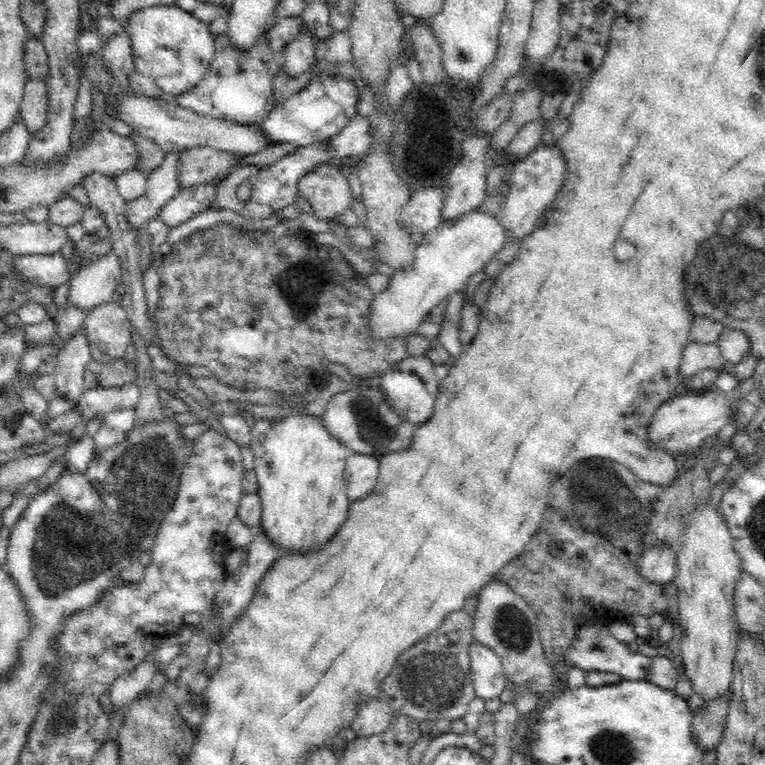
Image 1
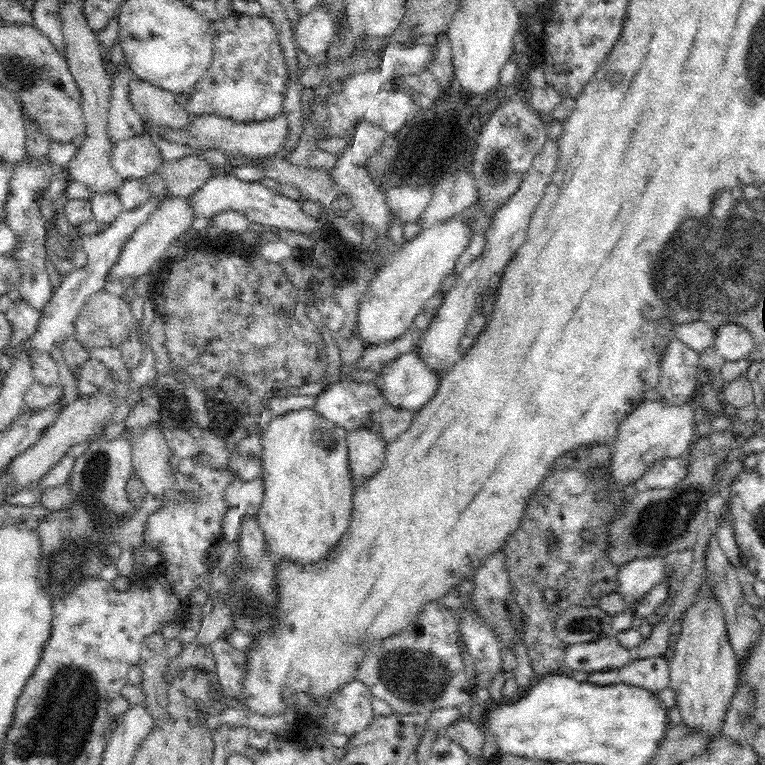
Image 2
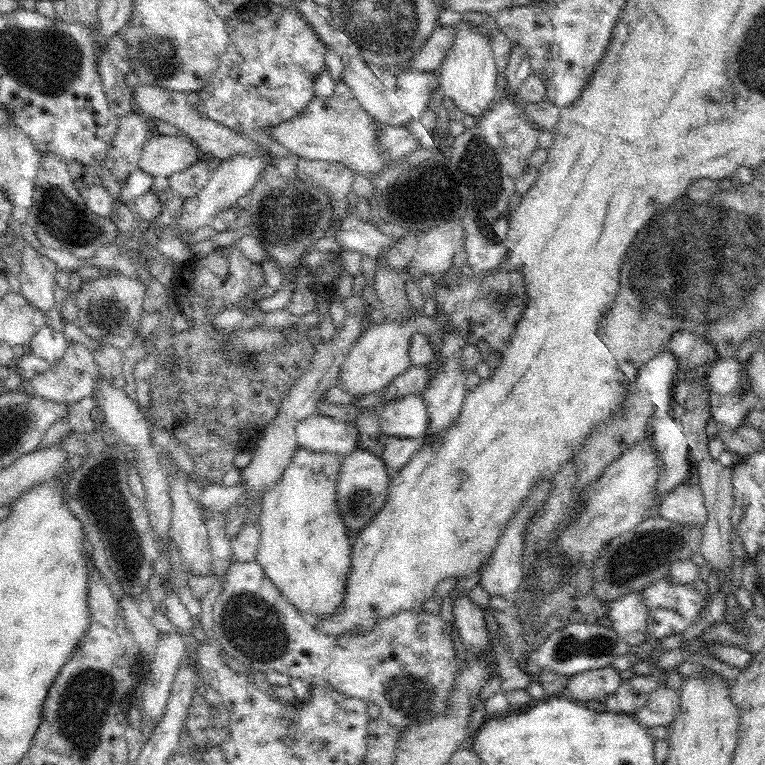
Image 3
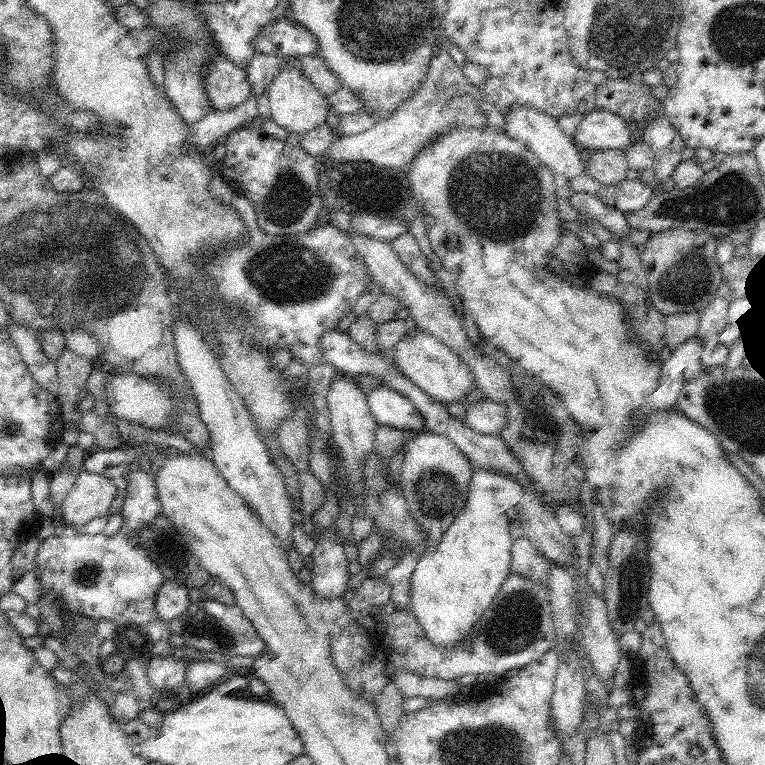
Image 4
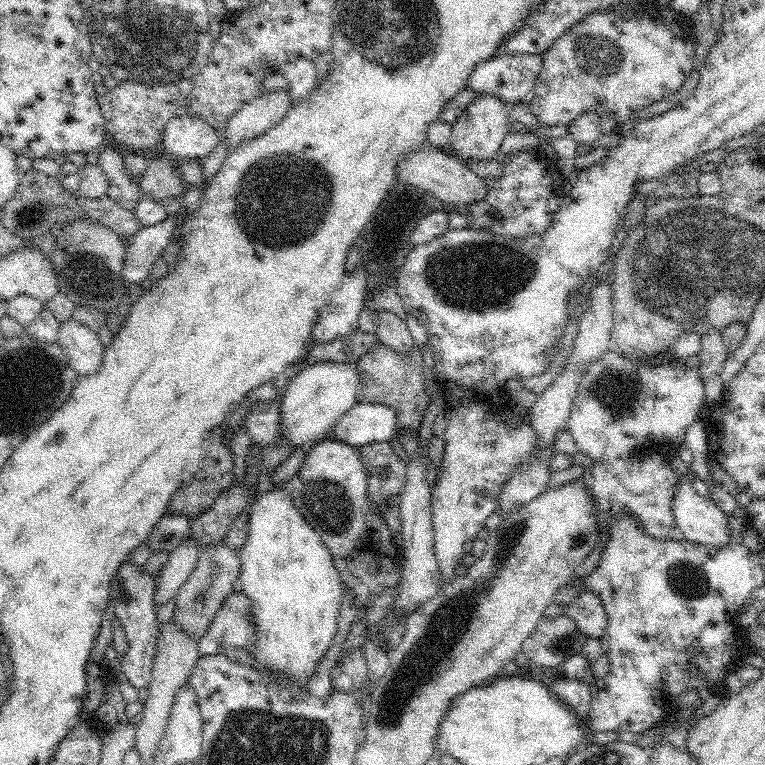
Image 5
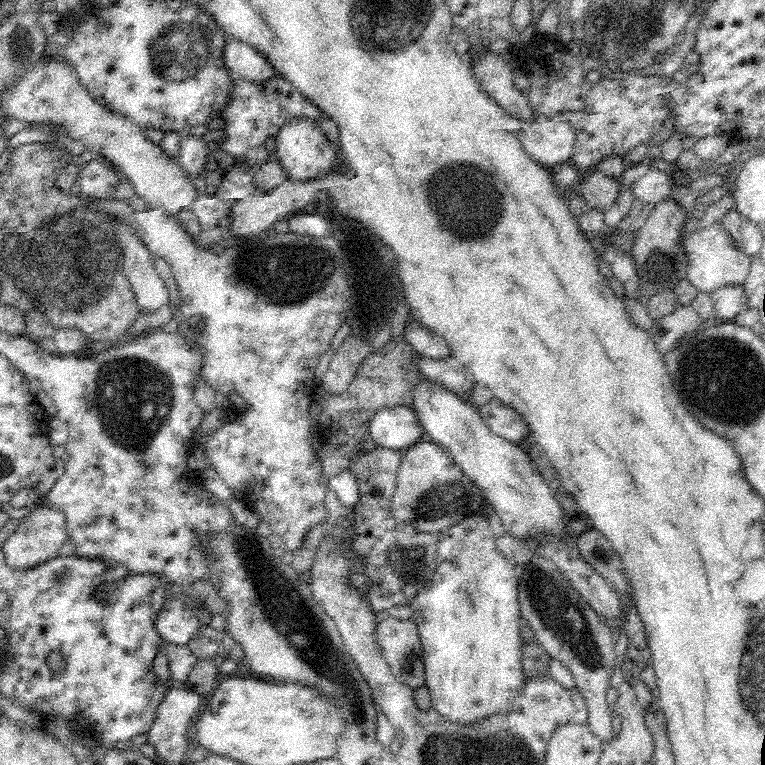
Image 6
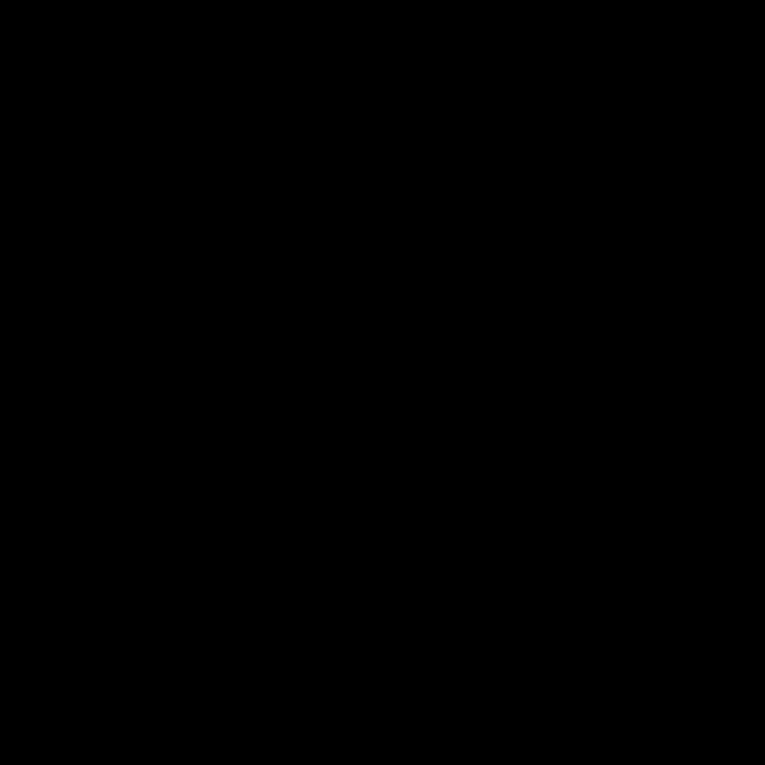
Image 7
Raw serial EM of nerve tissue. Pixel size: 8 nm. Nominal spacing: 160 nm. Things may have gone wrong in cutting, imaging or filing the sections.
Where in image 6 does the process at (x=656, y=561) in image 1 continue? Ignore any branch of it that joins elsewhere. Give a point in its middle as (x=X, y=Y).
(x=174, y=623)

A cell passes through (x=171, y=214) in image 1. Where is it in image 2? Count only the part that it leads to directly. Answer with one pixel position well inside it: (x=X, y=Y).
(x=224, y=194)

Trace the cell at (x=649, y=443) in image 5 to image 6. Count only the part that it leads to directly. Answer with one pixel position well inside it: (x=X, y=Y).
(x=129, y=414)

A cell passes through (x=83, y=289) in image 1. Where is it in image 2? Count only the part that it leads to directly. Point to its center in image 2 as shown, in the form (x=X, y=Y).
(x=173, y=217)

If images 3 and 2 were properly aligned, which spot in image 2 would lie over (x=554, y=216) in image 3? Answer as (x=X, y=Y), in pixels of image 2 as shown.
(x=569, y=215)

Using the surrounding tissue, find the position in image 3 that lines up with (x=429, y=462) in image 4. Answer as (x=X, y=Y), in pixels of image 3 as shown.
(x=358, y=482)

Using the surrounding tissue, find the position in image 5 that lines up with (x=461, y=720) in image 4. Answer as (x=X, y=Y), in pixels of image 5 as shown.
(x=291, y=712)

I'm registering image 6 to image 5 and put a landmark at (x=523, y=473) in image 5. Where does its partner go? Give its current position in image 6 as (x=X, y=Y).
(x=226, y=476)

